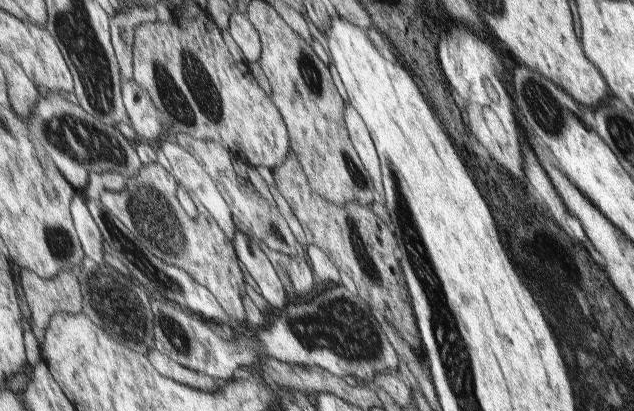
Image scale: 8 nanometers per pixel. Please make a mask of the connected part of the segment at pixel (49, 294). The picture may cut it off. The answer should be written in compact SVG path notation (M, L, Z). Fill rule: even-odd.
M22 268L22 279L24 280L25 292L27 293L27 300L31 304L31 310L33 310L33 332L40 343L40 348L43 348L45 344L45 338L47 338L47 330L53 322L53 318L59 314L59 312L68 312L69 314L81 314L85 310L83 287L78 272L69 272L69 270L63 270L59 274L59 278L46 279L39 276L37 272L29 270L29 268Z

